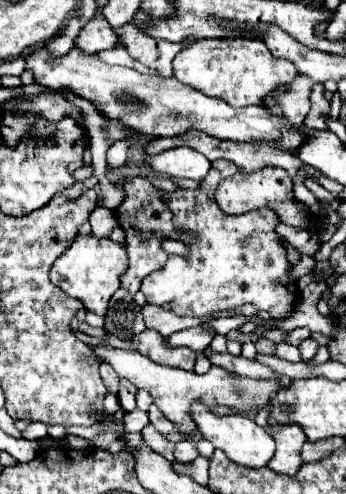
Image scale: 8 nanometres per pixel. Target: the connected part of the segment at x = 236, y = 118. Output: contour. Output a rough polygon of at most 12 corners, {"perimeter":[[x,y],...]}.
{"perimeter":[[73,48],[31,56],[35,82],[67,86],[155,138],[199,130],[277,140],[285,118],[237,110],[177,78]]}

